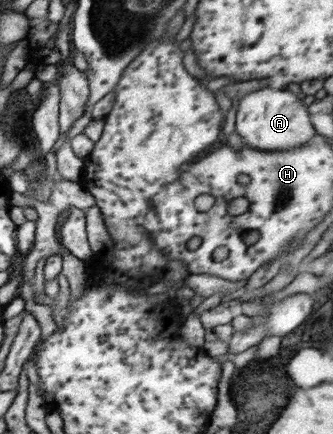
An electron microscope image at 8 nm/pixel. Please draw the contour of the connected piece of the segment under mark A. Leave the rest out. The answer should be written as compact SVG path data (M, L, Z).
M266 91L242 96L238 99L234 129L245 147L258 151L286 151L300 148L306 146L310 137L314 135L306 106L290 91Z

